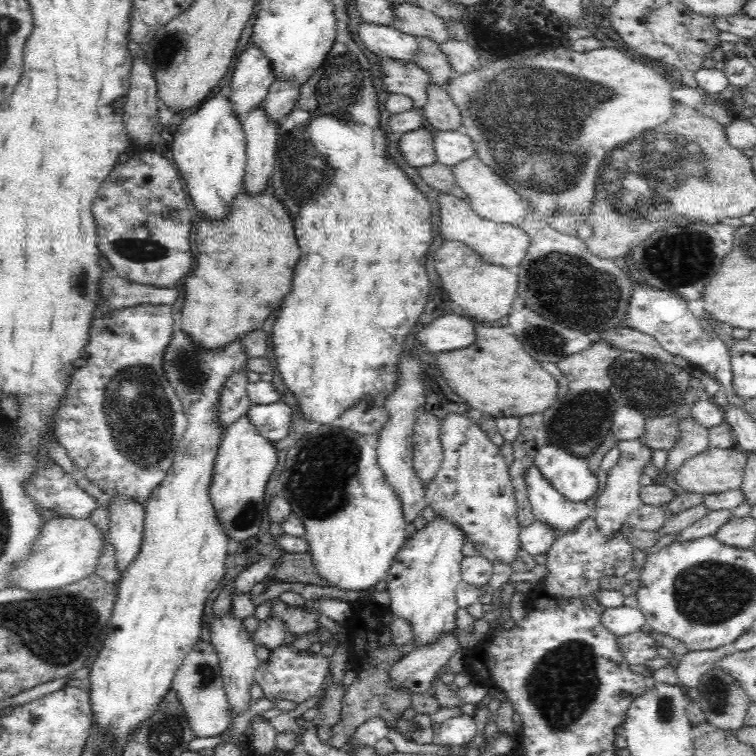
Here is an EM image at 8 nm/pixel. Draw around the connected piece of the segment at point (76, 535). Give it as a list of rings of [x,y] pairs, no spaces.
[[[50,518],[37,528],[37,533],[27,544],[26,552],[12,561],[3,572],[3,586],[24,592],[56,590],[94,572],[98,564],[101,546],[100,531],[90,519]]]

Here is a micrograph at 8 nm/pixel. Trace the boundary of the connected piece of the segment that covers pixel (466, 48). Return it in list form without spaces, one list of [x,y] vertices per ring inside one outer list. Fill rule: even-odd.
[[[448,36],[443,41],[434,41],[434,44],[446,56],[455,74],[462,74],[476,68],[482,62],[476,50],[464,40]]]

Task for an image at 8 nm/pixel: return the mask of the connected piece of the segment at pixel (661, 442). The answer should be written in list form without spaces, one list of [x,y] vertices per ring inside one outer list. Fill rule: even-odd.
[[[674,415],[643,417],[643,431],[637,441],[650,450],[670,448],[679,435],[678,421]]]

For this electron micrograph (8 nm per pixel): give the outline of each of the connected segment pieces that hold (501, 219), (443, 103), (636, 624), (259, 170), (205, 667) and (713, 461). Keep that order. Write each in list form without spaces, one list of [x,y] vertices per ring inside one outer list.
[[[470,156],[464,160],[458,161],[456,164],[449,166],[449,171],[453,183],[466,196],[464,200],[468,201],[468,205],[472,211],[482,220],[493,220],[496,223],[512,224],[518,226],[520,219],[528,216],[529,212],[518,196],[506,186],[493,172],[488,168],[477,156]]]
[[[428,83],[425,86],[425,95],[426,102],[418,109],[424,127],[429,130],[459,130],[460,113],[442,85]]]
[[[626,605],[603,608],[598,615],[598,620],[599,625],[614,637],[645,629],[645,620],[640,609]]]
[[[260,108],[250,112],[242,122],[247,142],[247,162],[243,178],[246,199],[260,199],[271,188],[276,164],[276,139],[278,125],[267,124]]]
[[[198,641],[196,646],[183,658],[173,679],[171,692],[174,692],[178,703],[182,706],[184,720],[188,723],[192,739],[214,738],[220,736],[228,728],[230,711],[226,703],[219,658],[211,643]]]
[[[708,447],[704,452],[697,454],[684,462],[684,466],[674,477],[688,493],[700,495],[720,494],[727,491],[739,490],[743,484],[743,476],[748,464],[748,455],[738,451],[736,448],[723,449]]]

